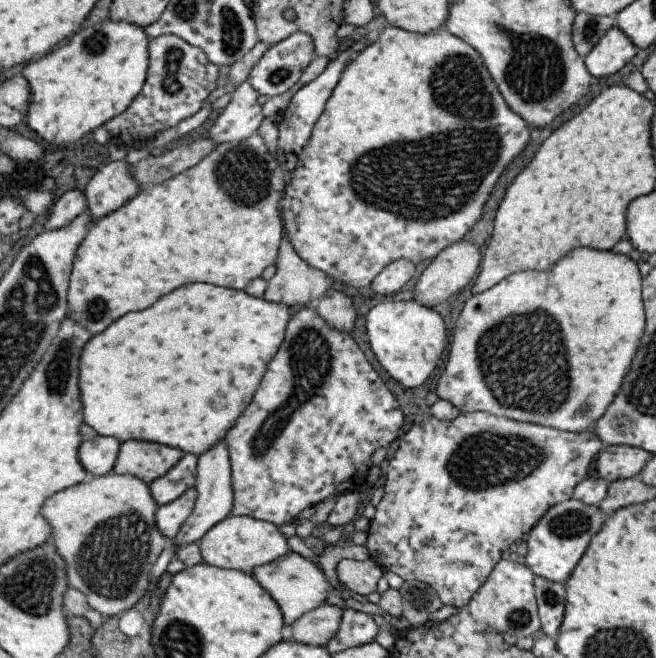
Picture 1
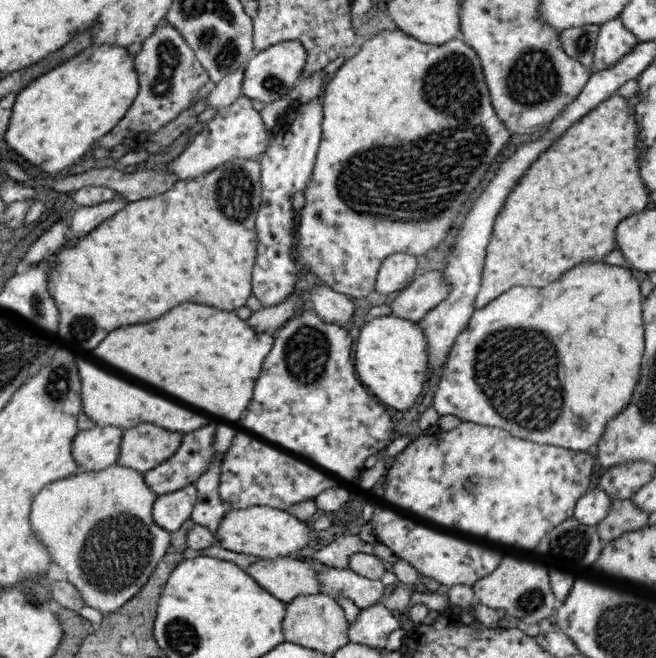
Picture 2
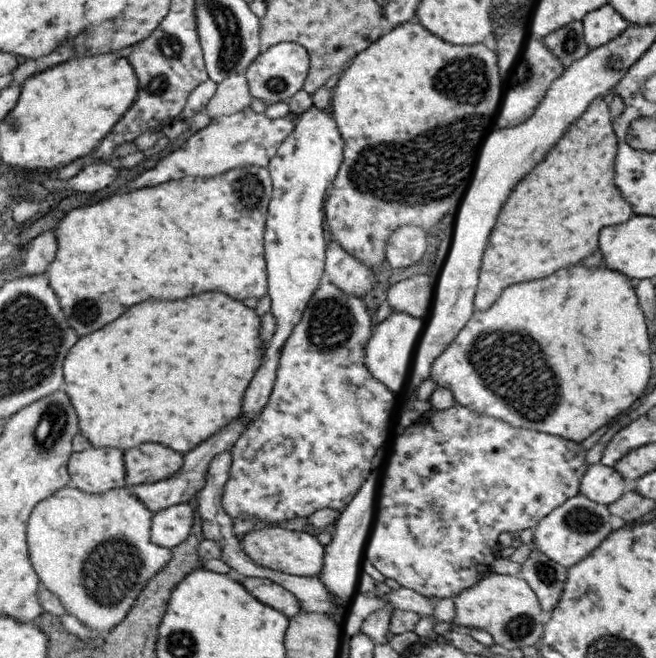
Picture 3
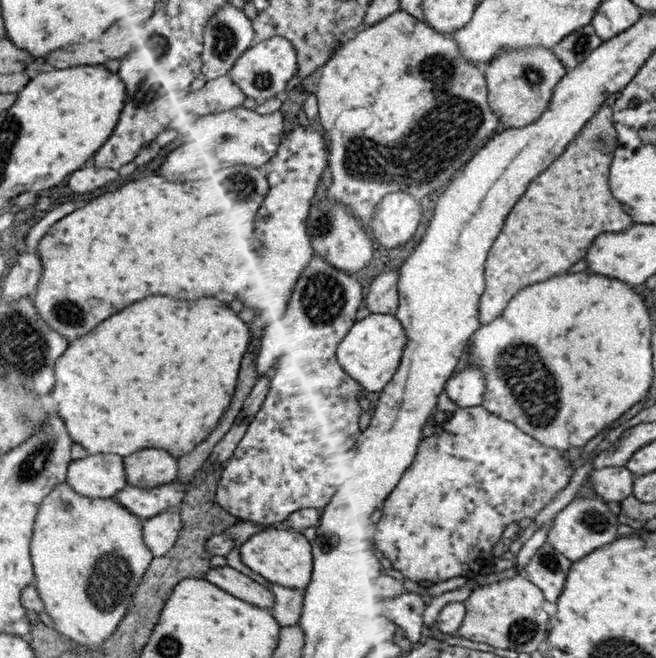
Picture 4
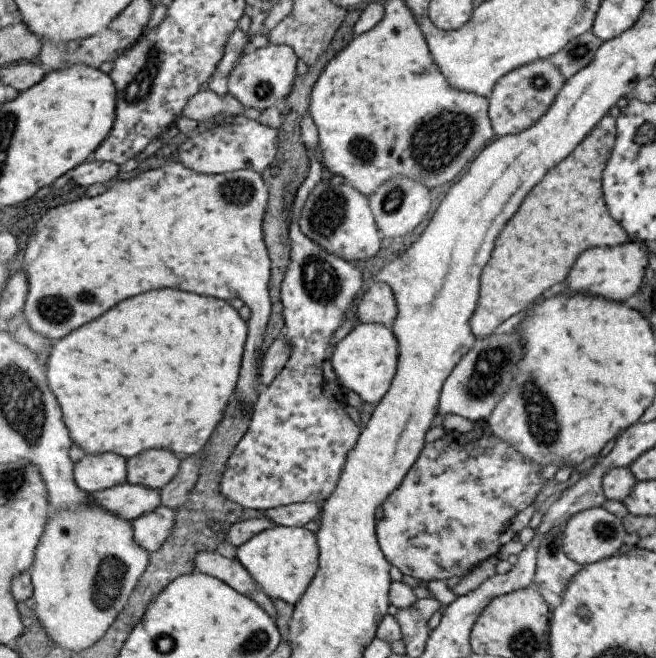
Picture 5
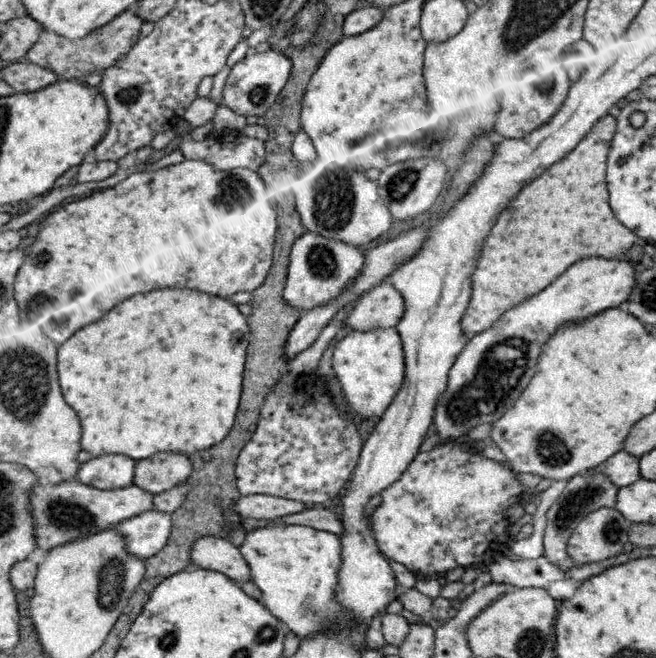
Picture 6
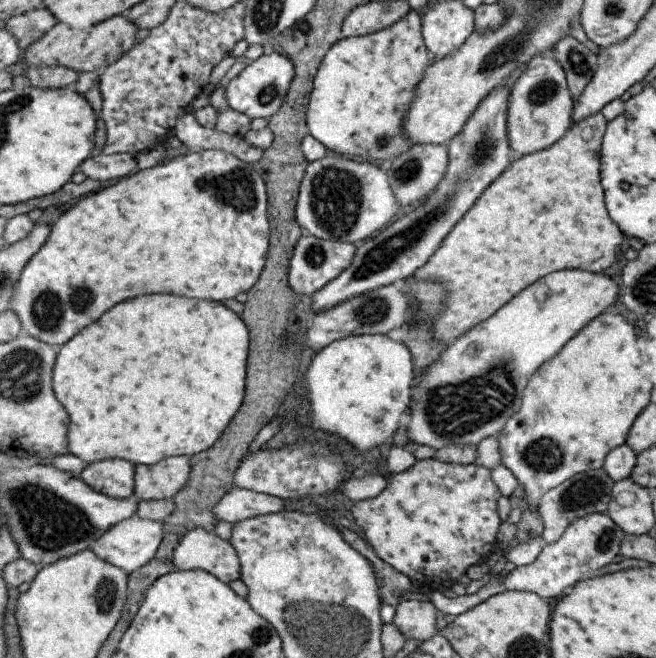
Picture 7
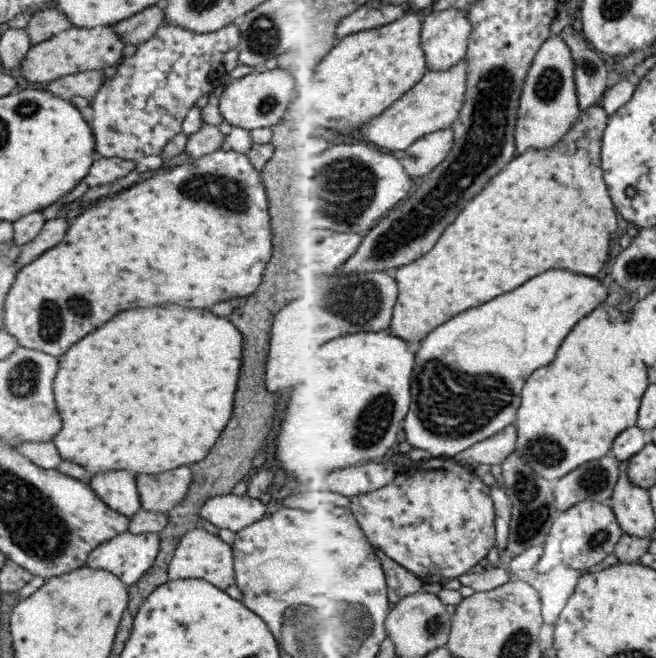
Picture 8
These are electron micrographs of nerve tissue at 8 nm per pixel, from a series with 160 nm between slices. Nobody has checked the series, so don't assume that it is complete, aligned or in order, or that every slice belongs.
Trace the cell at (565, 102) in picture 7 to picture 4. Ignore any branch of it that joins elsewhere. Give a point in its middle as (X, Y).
(519, 81)

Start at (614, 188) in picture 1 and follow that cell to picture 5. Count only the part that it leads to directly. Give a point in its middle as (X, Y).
(565, 214)

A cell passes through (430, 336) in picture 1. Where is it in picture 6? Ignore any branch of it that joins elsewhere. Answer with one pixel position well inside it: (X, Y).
(369, 366)

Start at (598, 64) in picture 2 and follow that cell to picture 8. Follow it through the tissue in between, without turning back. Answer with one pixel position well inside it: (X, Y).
(630, 5)

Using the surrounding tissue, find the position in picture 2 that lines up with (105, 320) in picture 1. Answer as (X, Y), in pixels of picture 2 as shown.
(97, 340)

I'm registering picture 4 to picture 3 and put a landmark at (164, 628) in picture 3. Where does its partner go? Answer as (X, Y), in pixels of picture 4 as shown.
(160, 631)

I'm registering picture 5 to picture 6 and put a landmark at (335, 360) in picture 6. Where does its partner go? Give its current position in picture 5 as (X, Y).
(330, 362)

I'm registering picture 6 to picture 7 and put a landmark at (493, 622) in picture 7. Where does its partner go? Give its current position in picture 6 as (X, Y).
(498, 620)

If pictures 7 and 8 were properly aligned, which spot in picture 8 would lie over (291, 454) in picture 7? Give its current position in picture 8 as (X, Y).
(294, 462)

